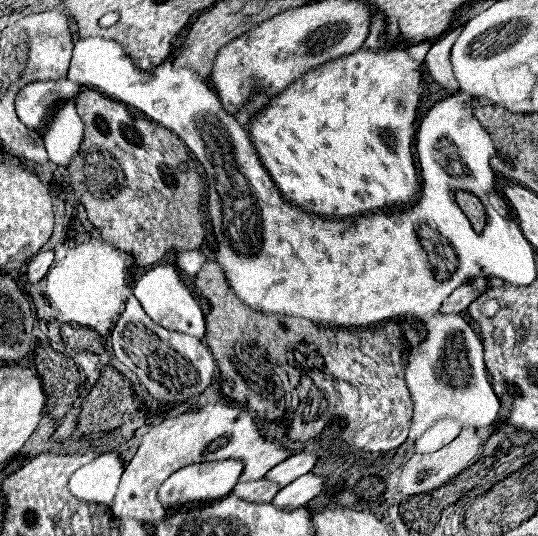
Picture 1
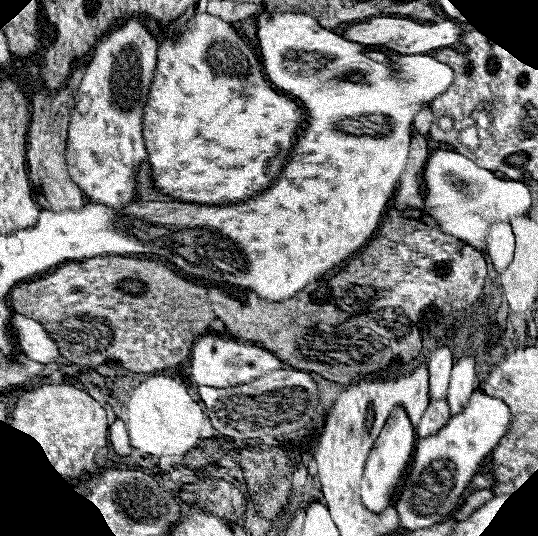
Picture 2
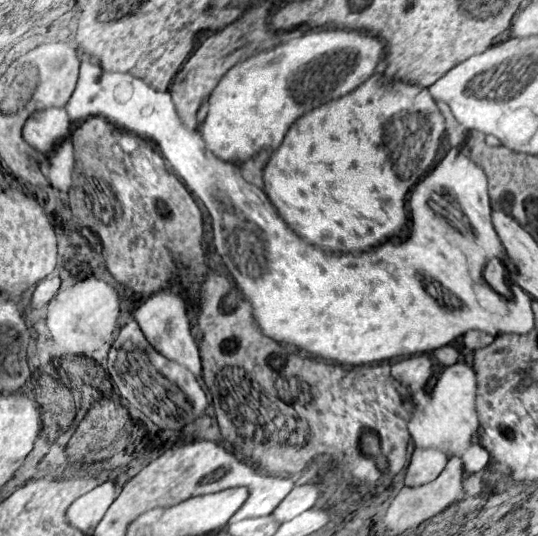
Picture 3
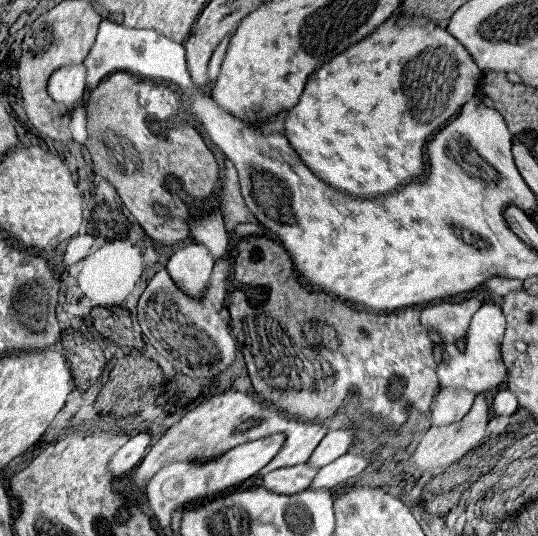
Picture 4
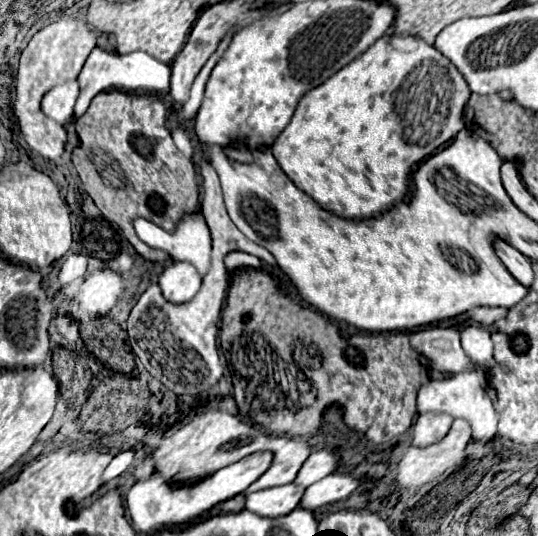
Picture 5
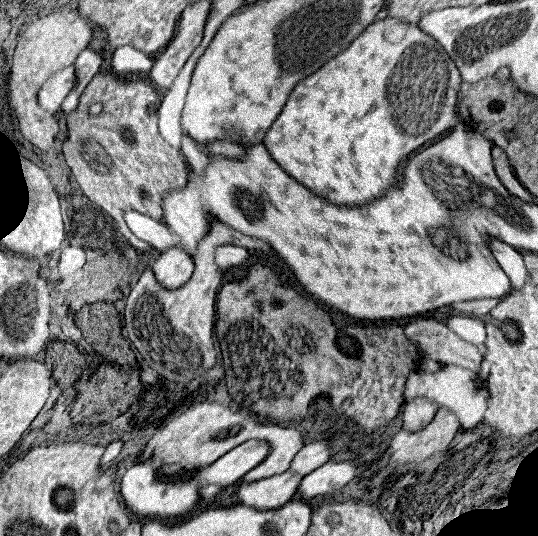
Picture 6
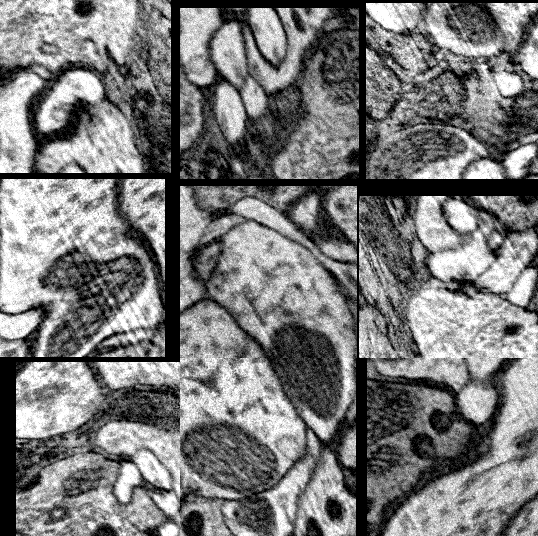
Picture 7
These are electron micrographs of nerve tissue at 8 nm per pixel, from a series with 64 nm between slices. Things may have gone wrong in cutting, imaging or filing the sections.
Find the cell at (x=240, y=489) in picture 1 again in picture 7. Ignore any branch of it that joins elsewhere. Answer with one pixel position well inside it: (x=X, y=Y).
(x=227, y=52)

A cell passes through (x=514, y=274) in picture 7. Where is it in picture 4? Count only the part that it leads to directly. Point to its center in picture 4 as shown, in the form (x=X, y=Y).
(x=452, y=320)

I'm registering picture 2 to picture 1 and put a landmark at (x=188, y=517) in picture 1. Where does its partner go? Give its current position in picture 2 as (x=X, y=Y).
(x=407, y=490)

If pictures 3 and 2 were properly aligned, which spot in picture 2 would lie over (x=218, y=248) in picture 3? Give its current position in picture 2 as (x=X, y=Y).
(x=195, y=269)

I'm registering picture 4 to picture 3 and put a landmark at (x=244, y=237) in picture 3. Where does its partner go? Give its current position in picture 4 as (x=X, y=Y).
(x=267, y=188)

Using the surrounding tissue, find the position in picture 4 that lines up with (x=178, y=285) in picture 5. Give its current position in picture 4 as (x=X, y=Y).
(x=192, y=264)

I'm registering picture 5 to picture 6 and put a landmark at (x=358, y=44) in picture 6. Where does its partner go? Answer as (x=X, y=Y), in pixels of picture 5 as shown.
(x=368, y=54)

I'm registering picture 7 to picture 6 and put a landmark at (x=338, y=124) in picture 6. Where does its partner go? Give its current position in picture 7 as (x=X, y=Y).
(x=211, y=368)

